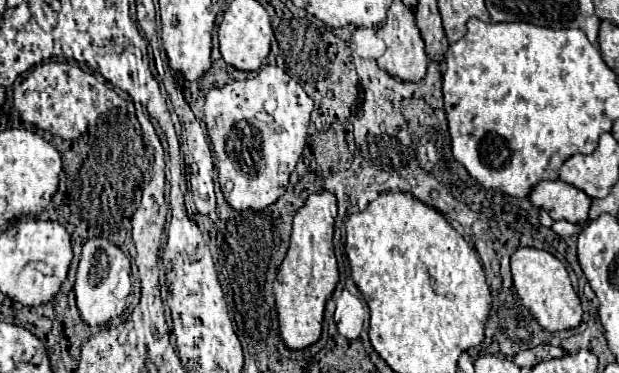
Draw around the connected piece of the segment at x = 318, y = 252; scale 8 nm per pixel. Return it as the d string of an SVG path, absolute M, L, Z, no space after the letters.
M324 189L310 195L292 219L290 247L274 283L280 337L288 349L306 349L314 345L322 335L324 305L338 283L338 265L332 247L334 217L336 197Z

